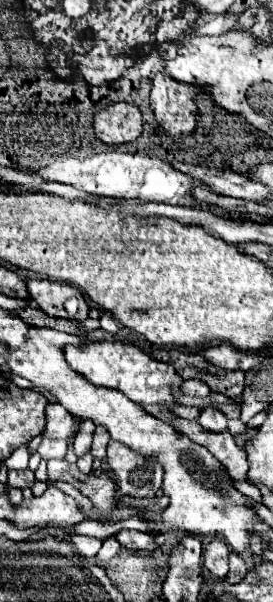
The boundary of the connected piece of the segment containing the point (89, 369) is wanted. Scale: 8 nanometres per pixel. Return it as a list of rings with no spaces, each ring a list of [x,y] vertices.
[[[84,341],[84,347],[66,345],[64,353],[66,353],[66,361],[70,363],[70,367],[82,373],[86,379],[90,379],[90,383],[118,389],[128,399],[132,399],[136,405],[142,405],[142,407],[178,405],[176,397],[182,395],[182,389],[180,389],[182,377],[174,371],[170,363],[156,361],[134,345],[120,343],[120,341],[94,341],[94,343]]]

